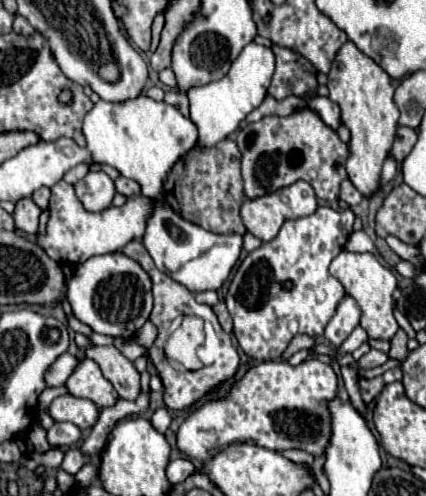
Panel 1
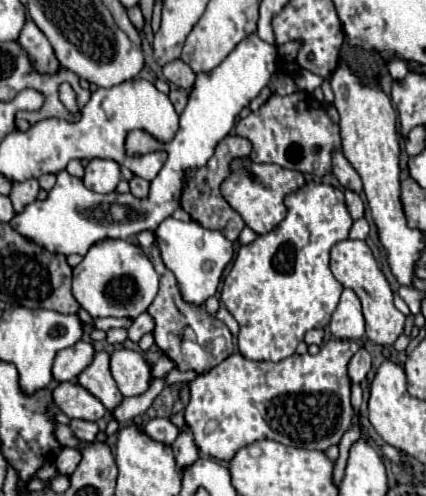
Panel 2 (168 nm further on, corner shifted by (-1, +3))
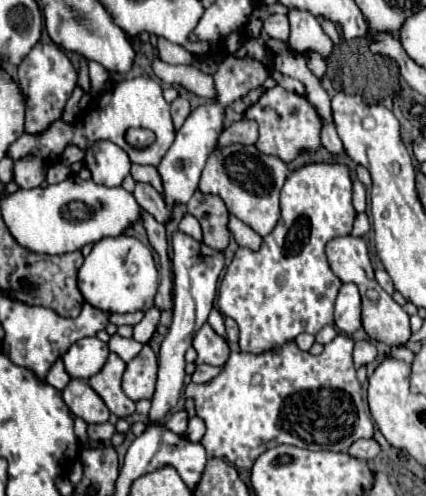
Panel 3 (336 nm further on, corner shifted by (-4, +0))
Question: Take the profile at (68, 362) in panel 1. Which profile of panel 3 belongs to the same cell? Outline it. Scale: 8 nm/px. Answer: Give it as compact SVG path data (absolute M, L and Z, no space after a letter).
M85 337L71 345L61 359L71 379L89 379L103 367L107 355L109 347L103 341L99 341L97 337Z

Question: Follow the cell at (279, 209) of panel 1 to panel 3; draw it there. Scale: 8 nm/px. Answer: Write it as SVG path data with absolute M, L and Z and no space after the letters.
M231 145L223 151L215 149L211 157L207 159L207 165L203 169L199 189L207 193L219 195L229 213L247 223L253 231L257 231L261 237L273 231L273 227L279 221L279 189L283 187L285 179L291 175L287 165L279 161L277 157L259 153L253 145Z

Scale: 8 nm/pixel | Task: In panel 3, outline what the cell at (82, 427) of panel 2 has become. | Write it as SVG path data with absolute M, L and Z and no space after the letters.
M97 423L97 425L89 425L87 433L89 433L89 441L109 441L111 435L115 433L115 427L111 423Z

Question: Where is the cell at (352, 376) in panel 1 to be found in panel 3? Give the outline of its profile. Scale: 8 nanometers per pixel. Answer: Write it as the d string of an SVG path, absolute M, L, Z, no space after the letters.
M357 341L355 343L355 351L353 351L353 361L355 367L365 367L367 363L373 363L377 357L377 349L369 343L369 341Z

